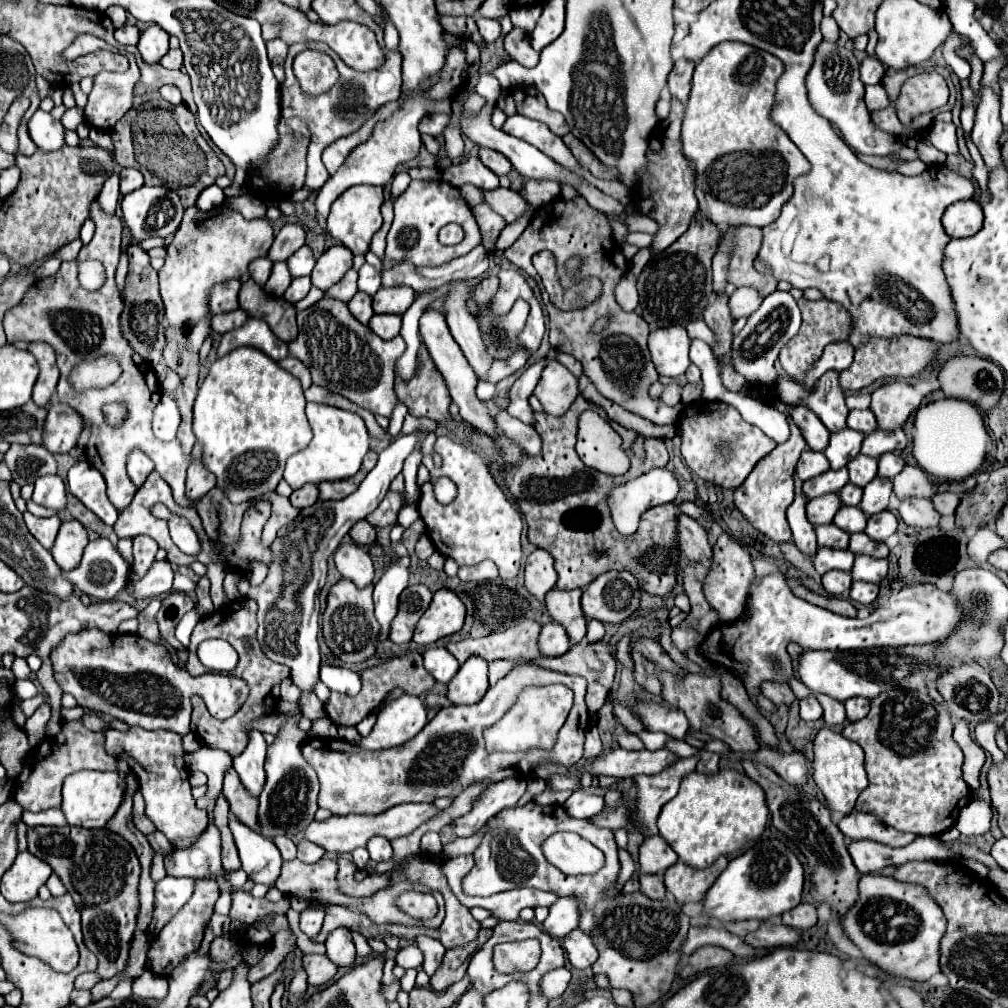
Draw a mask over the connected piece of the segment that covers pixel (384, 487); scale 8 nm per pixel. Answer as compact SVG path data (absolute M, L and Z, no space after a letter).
M415 430L409 436L397 436L381 454L377 466L367 474L361 482L359 490L343 500L317 500L313 506L303 508L299 516L285 524L279 532L275 542L271 544L271 564L267 578L259 586L251 586L241 582L239 588L243 596L253 598L259 604L257 612L257 640L267 658L273 662L285 664L291 670L291 680L301 692L313 692L315 684L319 682L319 590L325 584L327 576L327 558L337 550L341 538L349 532L349 528L363 520L369 512L379 506L383 496L389 490L391 480L401 472L405 458L415 450L419 444L421 430Z

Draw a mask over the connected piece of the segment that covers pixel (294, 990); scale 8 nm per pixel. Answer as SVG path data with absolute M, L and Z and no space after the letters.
M299 968L297 972L295 972L295 978L291 980L291 984L289 984L289 992L291 994L301 994L301 992L305 992L307 990L307 974L303 972L303 968Z

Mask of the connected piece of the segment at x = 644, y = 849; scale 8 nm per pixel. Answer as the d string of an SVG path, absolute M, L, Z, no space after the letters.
M651 836L639 846L639 874L663 874L675 862L675 852L659 836Z

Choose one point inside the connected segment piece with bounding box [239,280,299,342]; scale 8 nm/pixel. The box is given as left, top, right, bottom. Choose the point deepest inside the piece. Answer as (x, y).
(280, 315)

